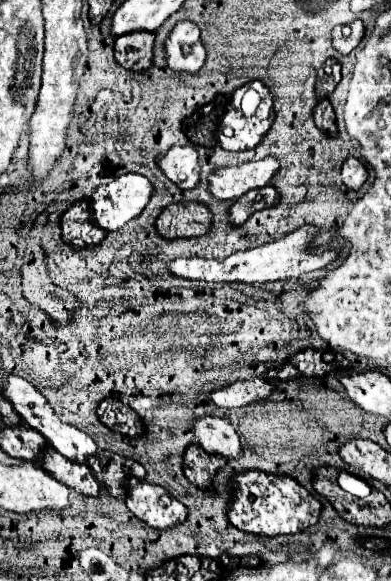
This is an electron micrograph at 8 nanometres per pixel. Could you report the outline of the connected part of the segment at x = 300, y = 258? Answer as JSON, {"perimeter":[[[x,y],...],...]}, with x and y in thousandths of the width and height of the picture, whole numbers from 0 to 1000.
{"perimeter":[[[772,389],[767,396],[752,396],[731,410],[711,417],[691,417],[660,427],[639,427],[624,434],[598,434],[578,448],[522,448],[522,444],[445,444],[435,454],[425,454],[425,465],[440,475],[471,478],[471,482],[517,482],[517,485],[568,485],[568,489],[593,489],[593,485],[619,485],[619,489],[675,489],[675,485],[701,485],[701,482],[726,482],[726,478],[762,478],[772,472],[803,468],[844,454],[864,437],[859,430],[834,430],[818,427],[813,434],[793,437],[788,417],[795,417],[813,396],[803,389]]]}

